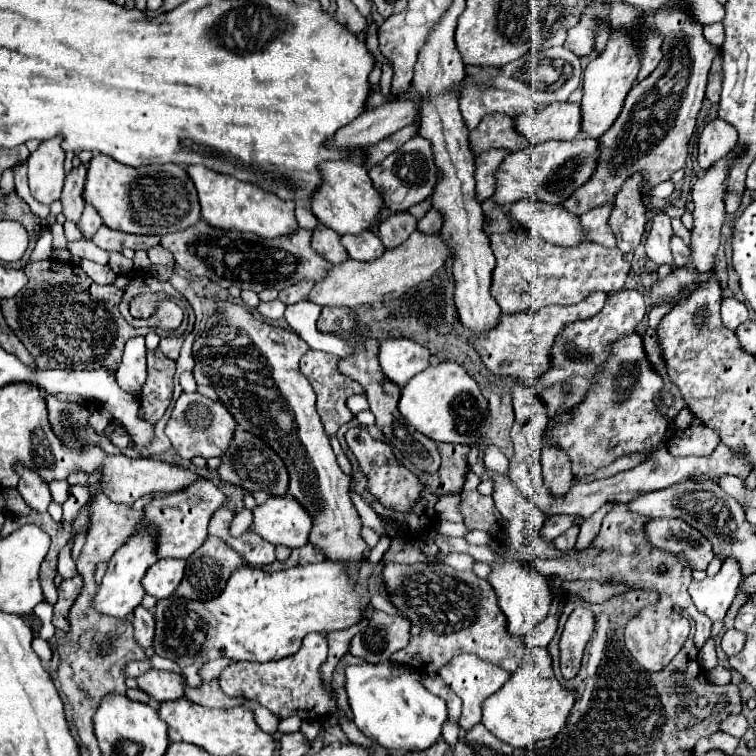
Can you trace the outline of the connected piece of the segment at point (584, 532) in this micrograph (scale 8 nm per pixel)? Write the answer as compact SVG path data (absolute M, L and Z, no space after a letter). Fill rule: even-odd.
M606 503L606 505L602 505L596 513L592 513L590 517L584 519L584 523L580 525L580 535L578 535L578 539L576 539L574 551L582 551L582 549L586 549L586 547L590 545L590 541L592 541L592 539L596 537L596 533L598 533L598 525L602 523L604 515L606 515L612 507L614 507L614 503Z

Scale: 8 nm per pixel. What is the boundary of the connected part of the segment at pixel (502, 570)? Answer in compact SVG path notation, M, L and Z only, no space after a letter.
M510 561L502 565L492 565L492 575L488 579L492 589L496 591L498 597L498 607L506 615L506 629L510 631L512 637L526 637L532 633L532 629L546 619L552 595L548 589L546 577L536 573L534 569L526 569L526 565L520 561Z

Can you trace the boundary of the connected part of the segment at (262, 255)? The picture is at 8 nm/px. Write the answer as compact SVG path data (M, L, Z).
M200 219L194 227L162 235L160 245L166 247L174 255L178 267L188 271L190 275L206 277L224 289L236 285L238 289L250 289L258 293L262 289L280 291L302 279L322 281L332 265L326 263L318 253L314 253L314 249L310 247L310 237L312 231L298 229L298 233L290 233L290 237L264 239L256 237L254 233L214 229Z

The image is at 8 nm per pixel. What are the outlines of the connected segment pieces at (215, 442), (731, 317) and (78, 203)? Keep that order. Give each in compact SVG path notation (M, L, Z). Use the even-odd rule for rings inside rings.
M182 393L172 409L164 433L168 435L172 447L182 459L194 459L194 457L222 457L222 453L232 443L234 429L236 429L236 421L226 411L224 405L210 401L200 393Z
M726 299L726 301L722 301L722 321L724 321L724 325L728 329L734 331L742 323L742 315L744 315L744 319L748 319L750 313L748 313L748 307L742 301L738 303L738 307L734 307L732 301L738 301L738 299ZM742 307L744 307L744 311L742 311Z
M78 165L74 167L68 175L66 175L66 183L64 183L64 191L62 191L62 213L68 221L78 221L84 209L84 199L82 199L82 191L84 191L84 181L86 181L86 165Z

